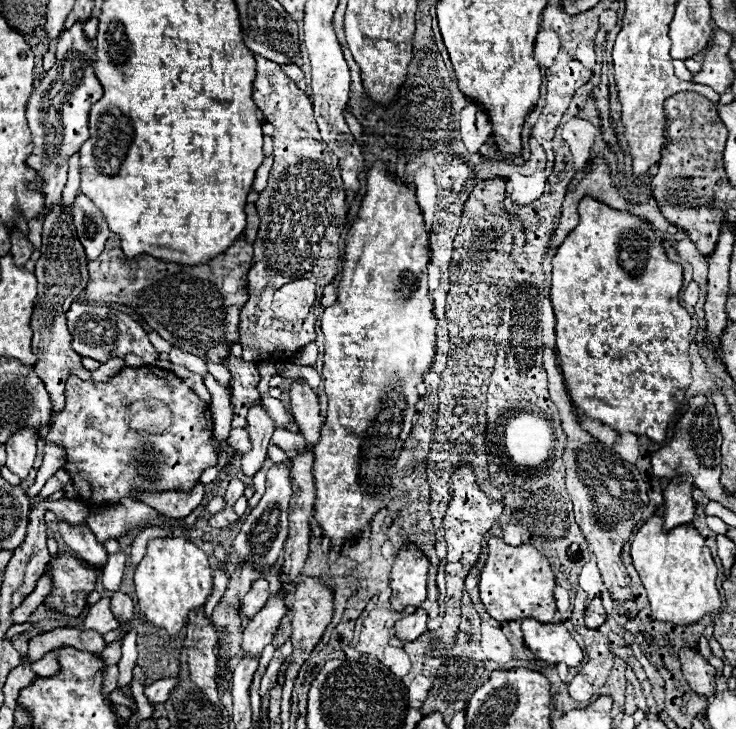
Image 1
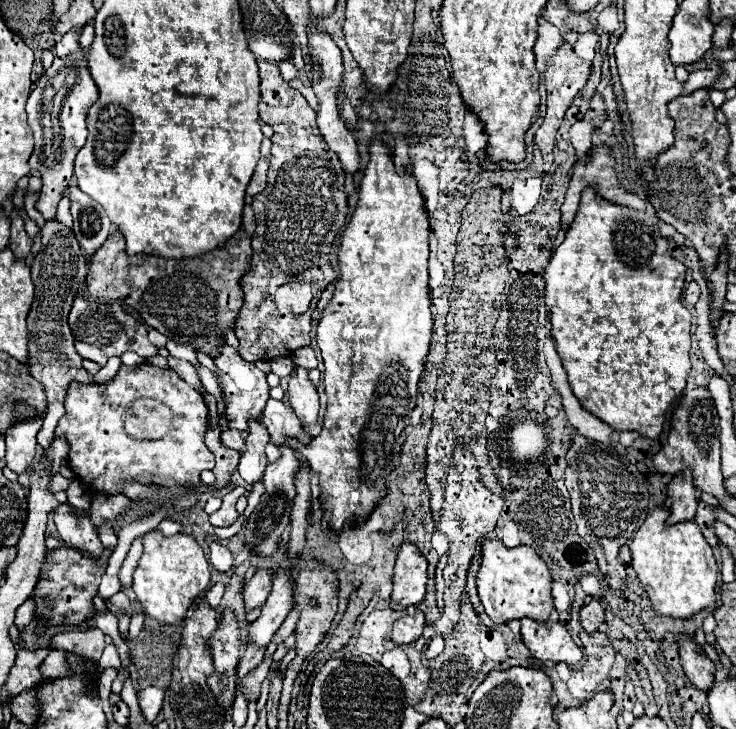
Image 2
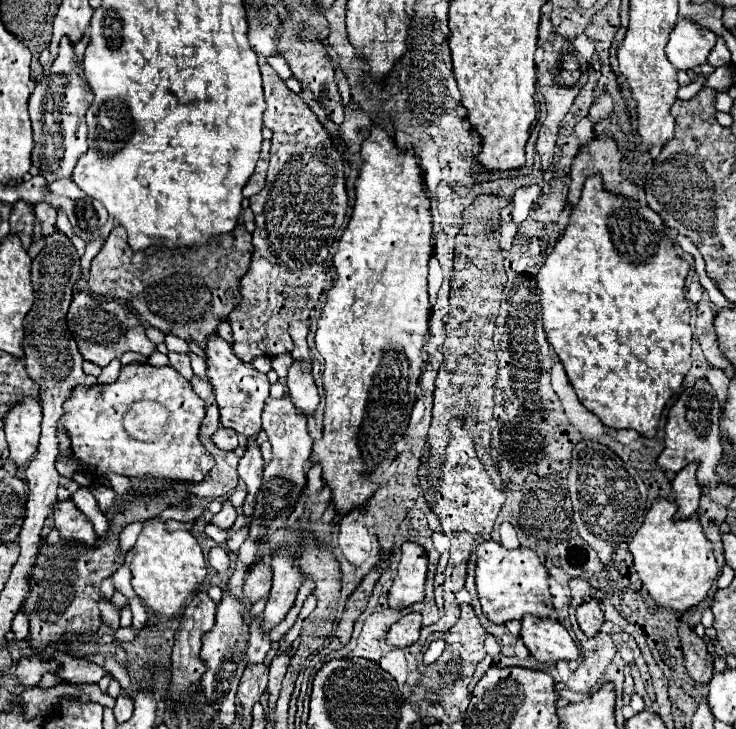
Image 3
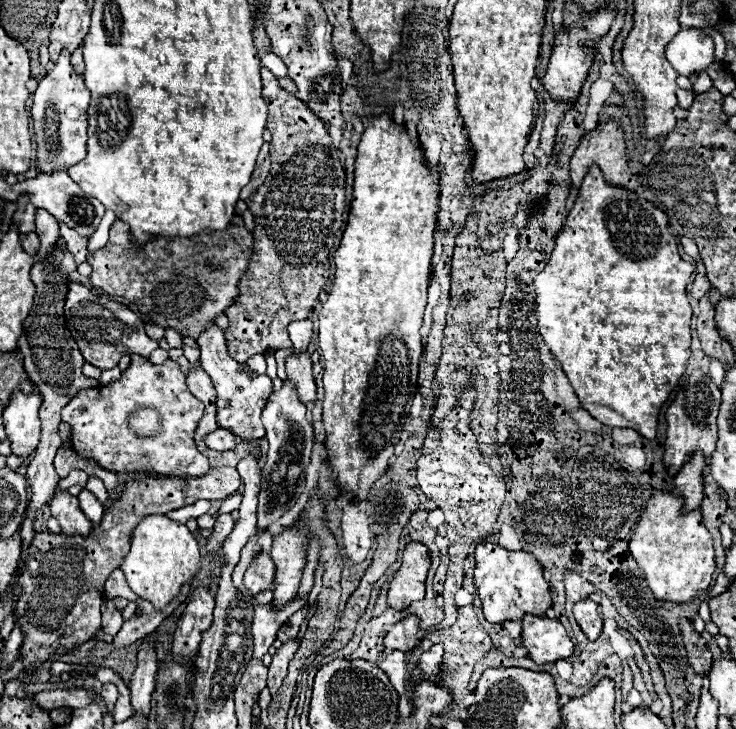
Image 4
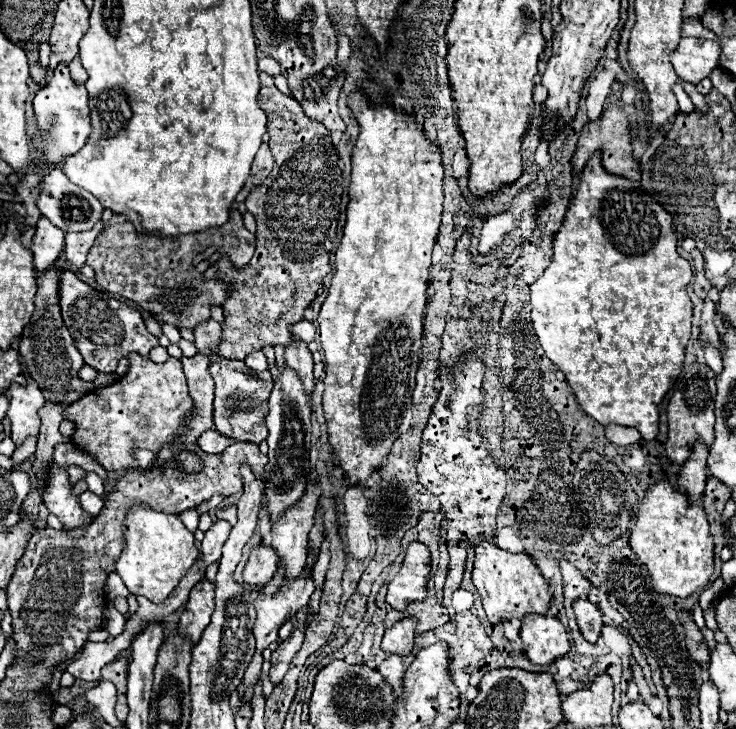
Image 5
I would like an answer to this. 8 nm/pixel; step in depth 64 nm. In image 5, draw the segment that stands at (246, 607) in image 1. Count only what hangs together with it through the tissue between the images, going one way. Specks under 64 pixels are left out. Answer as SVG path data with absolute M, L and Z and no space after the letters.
M266 544L254 546L244 568L244 582L248 586L270 582L278 568L278 560L280 558L276 556L276 550L272 546L266 546Z

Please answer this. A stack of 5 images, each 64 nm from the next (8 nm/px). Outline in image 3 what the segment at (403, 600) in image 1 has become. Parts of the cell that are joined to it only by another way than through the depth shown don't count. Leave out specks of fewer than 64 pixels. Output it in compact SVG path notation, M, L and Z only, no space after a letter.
M416 542L402 544L402 560L388 592L390 608L402 610L424 600L424 582L428 572L426 550Z

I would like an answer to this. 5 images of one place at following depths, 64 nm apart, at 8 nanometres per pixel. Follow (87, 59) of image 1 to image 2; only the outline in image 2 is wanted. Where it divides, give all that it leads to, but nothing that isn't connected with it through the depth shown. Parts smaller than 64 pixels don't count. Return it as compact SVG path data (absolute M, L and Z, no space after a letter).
M78 32L64 34L62 40L56 42L54 50L56 58L52 66L44 72L42 84L36 84L26 104L28 122L36 140L28 164L30 168L40 170L40 176L44 180L36 210L44 216L46 222L56 218L56 206L62 198L62 188L68 186L74 172L74 156L86 144L86 112L98 100L98 88L88 74L86 50L80 50L78 46Z

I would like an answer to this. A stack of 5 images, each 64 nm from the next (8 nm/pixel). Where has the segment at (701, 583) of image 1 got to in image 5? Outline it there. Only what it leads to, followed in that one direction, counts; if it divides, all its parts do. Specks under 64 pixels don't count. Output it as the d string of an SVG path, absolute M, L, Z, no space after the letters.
M666 480L648 486L636 514L630 546L638 560L648 566L654 588L668 596L688 598L698 588L706 588L714 572L714 542L704 506L690 504L688 496L676 492Z

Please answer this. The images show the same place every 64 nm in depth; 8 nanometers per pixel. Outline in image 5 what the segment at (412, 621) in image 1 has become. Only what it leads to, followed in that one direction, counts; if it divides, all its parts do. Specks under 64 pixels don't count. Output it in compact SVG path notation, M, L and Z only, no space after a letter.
M404 618L396 622L392 628L386 630L382 638L382 650L388 654L398 654L398 656L408 656L414 646L414 628L416 620L414 618Z

